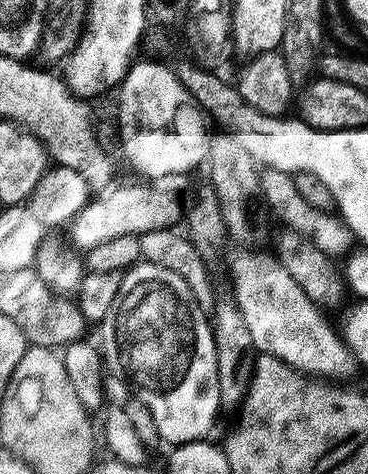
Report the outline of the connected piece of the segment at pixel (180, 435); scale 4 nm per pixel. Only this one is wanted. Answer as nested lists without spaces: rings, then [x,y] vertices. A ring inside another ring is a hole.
[[[210,322],[203,327],[195,327],[195,331],[199,331],[199,347],[195,350],[195,363],[191,363],[191,371],[187,372],[182,386],[163,398],[151,398],[149,405],[149,413],[153,413],[159,439],[170,445],[206,440],[219,415],[221,392],[217,377],[217,349],[215,339],[209,339],[213,337]]]

